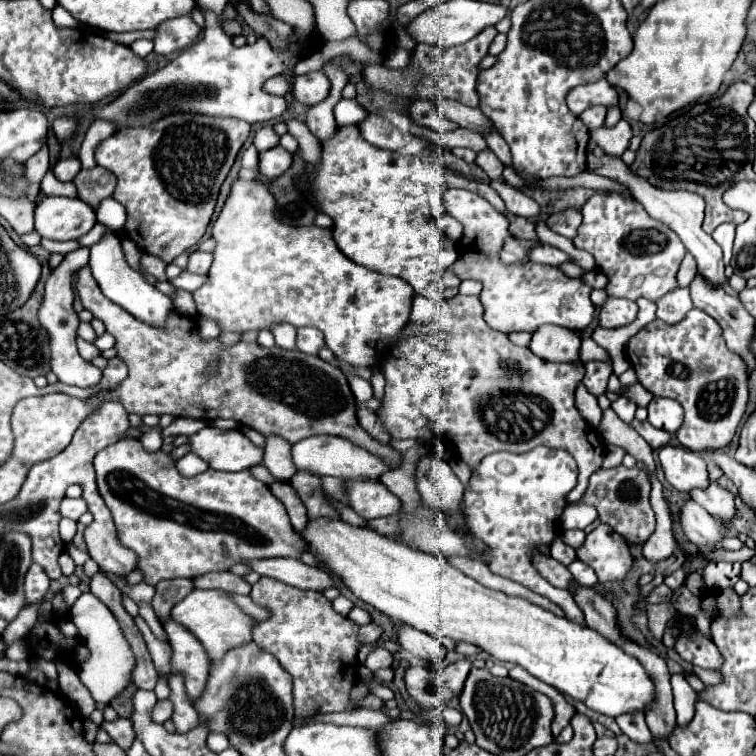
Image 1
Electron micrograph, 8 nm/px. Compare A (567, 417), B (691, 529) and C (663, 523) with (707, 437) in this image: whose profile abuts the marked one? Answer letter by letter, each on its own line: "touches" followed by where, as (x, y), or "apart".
A: apart
B: apart
C: apart

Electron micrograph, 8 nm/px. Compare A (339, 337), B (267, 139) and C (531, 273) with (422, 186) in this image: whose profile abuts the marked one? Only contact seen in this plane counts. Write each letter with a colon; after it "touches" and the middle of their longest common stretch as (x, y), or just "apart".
A: touches (376, 272)
B: apart
C: touches (454, 262)

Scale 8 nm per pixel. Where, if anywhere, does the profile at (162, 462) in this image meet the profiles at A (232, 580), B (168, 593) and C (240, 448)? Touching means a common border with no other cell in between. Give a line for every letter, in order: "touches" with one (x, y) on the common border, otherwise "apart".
A: touches (210, 572)
B: touches (172, 579)
C: touches (228, 471)

